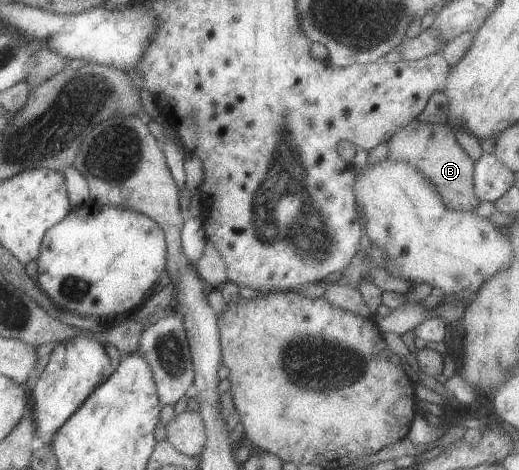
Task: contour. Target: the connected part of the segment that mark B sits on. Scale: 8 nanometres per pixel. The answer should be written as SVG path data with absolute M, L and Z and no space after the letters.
M411 120L388 139L388 157L392 160L406 161L414 165L435 186L447 209L458 212L473 212L480 201L474 194L472 159L460 148L454 131L445 123L420 122Z

